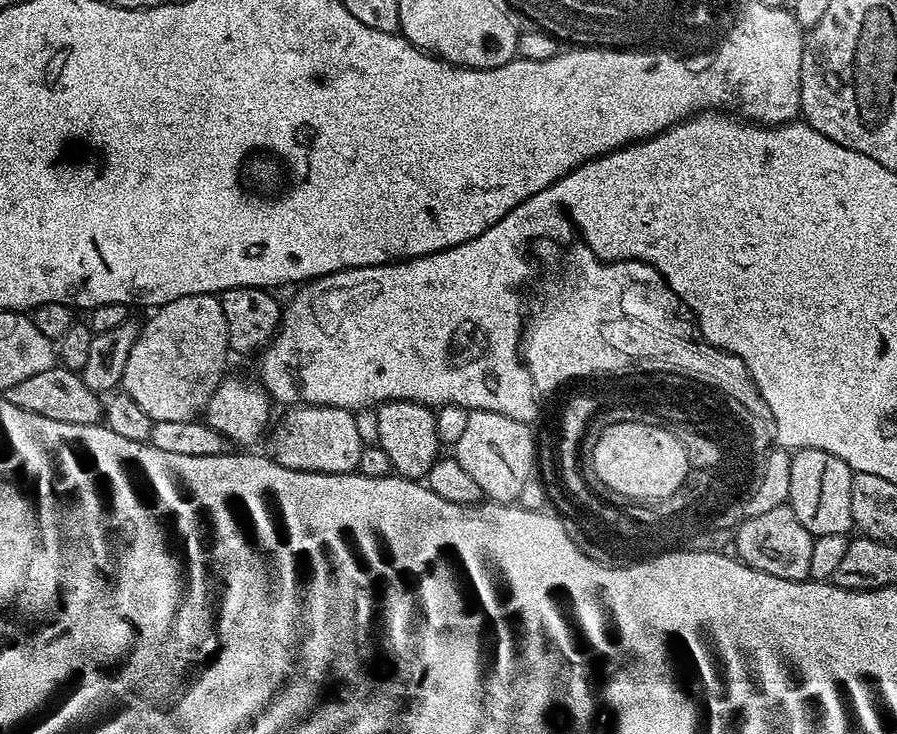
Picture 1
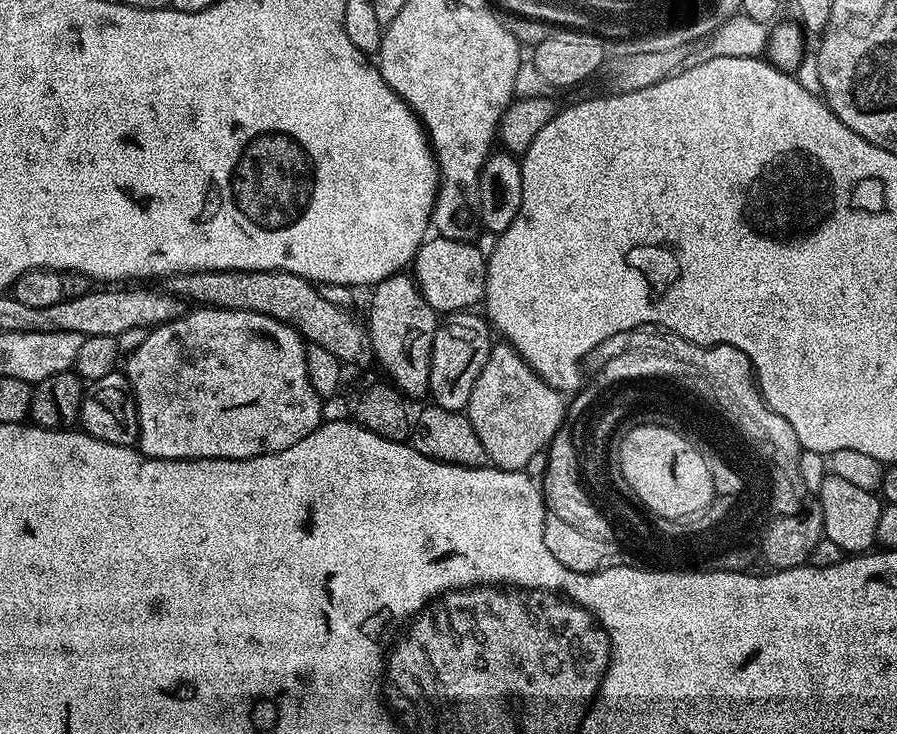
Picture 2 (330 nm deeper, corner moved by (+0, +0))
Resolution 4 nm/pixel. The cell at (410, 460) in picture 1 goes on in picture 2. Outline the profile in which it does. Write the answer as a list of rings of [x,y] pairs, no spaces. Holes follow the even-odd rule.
[[[397,274],[375,285],[372,305],[366,323],[372,336],[373,353],[390,372],[389,379],[405,397],[428,396],[430,358],[434,334],[438,327],[438,313],[426,302],[415,279],[408,274]]]

